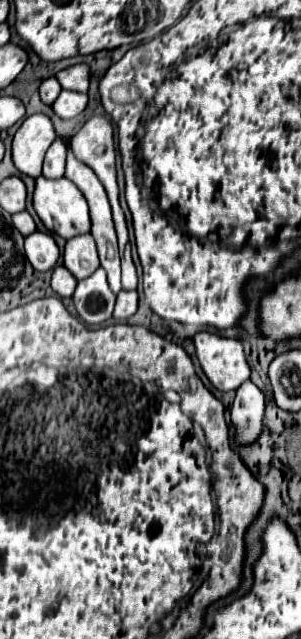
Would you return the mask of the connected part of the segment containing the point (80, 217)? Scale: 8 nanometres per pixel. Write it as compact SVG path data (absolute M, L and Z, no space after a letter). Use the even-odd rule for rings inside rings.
M37 177L35 179L35 191L33 191L33 207L43 221L43 225L57 233L63 239L71 239L75 235L89 233L89 209L83 193L69 181L69 179L47 179L47 177Z

